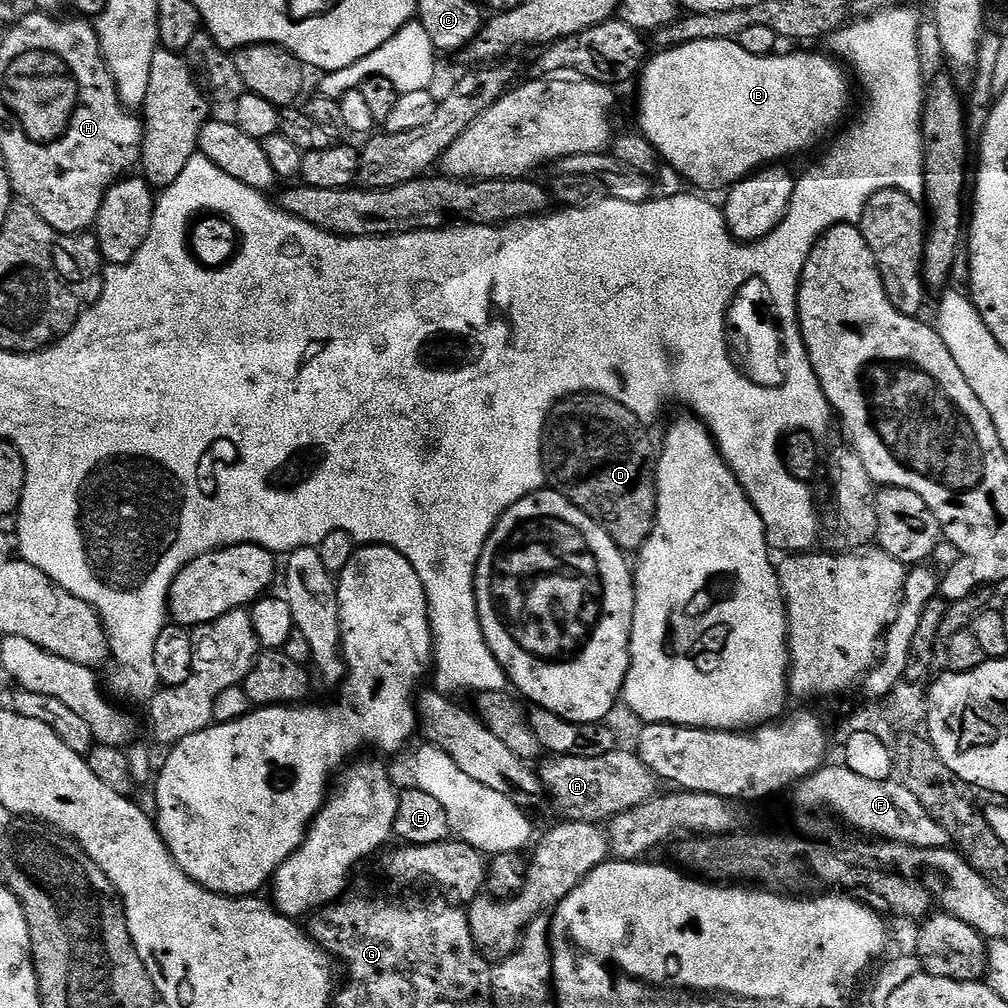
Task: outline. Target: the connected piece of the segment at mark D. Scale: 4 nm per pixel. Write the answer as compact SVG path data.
M581 394L566 400L561 400L552 409L552 414L549 416L544 429L544 442L542 445L542 451L544 453L544 474L552 491L560 492L574 506L578 506L578 510L582 510L588 516L591 516L592 519L596 520L598 526L602 526L602 530L606 530L606 534L610 534L612 541L628 554L639 553L644 543L650 538L652 527L656 524L656 461L658 459L658 448L657 445L652 445L652 440L648 437L648 432L644 428L647 428L645 421L639 420L630 410L626 410L626 406L622 406L605 396Z

